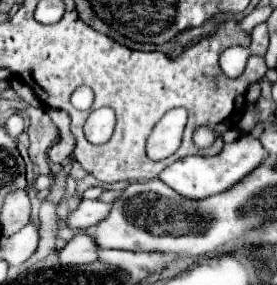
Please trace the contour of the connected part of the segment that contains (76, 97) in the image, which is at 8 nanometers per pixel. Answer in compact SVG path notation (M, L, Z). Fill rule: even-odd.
M86 86L77 88L71 95L72 105L79 110L89 110L94 100L93 91Z

